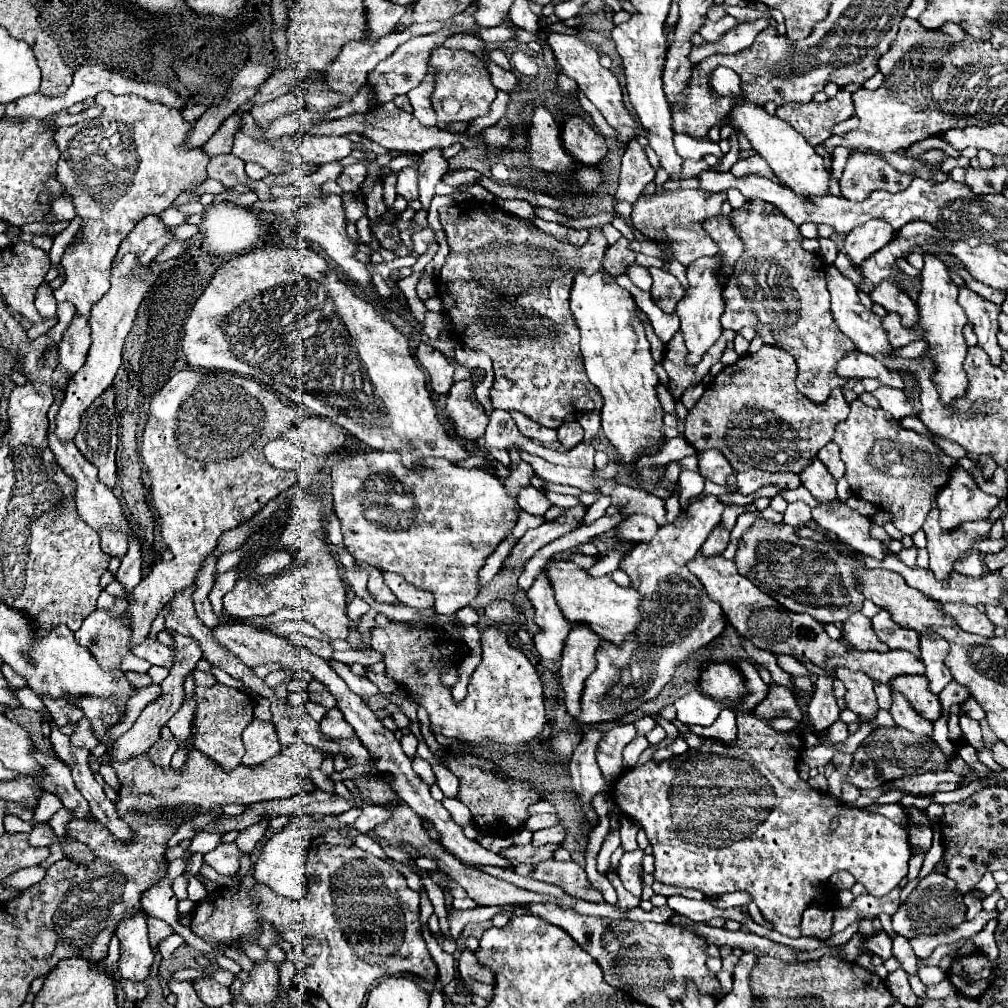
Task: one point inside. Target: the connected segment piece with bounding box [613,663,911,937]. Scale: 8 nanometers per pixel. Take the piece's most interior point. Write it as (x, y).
(737, 817)

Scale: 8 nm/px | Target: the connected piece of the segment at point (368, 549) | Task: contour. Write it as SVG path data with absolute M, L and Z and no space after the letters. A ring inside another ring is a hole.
M365 451L365 453L359 453L359 459L343 459L343 461L335 463L331 469L335 513L340 521L345 547L355 559L365 561L365 563L369 563L371 567L377 567L383 573L397 573L397 575L405 577L409 583L413 583L417 587L423 587L423 589L429 589L435 595L435 599L439 601L439 613L455 615L459 609L471 605L471 601L477 597L477 593L479 593L479 589L477 589L479 587L477 585L479 569L485 565L487 557L497 549L497 545L505 539L505 535L517 525L521 507L519 507L517 499L513 499L509 495L505 485L497 477L493 477L491 473L485 473L485 471L479 471L479 469L455 467L455 465L449 465L447 459L426 458L424 466L425 469L415 469L415 471L405 469L401 465L401 455L397 451Z

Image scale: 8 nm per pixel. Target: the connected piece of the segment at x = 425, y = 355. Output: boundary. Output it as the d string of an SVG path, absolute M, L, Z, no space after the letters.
M421 343L417 349L417 359L429 371L429 375L433 379L433 391L449 393L451 385L455 383L455 377L453 377L455 369L453 369L453 365L449 365L449 361L443 357L443 353Z

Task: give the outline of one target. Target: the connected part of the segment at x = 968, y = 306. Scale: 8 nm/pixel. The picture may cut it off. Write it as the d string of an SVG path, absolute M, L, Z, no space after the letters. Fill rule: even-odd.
M967 287L959 289L959 305L965 309L967 319L973 325L973 331L977 335L977 345L989 355L989 363L999 367L1003 363L1003 351L995 337L999 331L997 323L999 307L983 299L975 291L969 291Z

